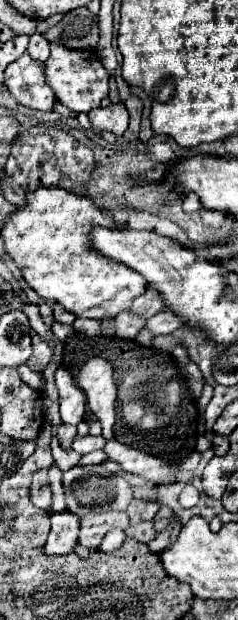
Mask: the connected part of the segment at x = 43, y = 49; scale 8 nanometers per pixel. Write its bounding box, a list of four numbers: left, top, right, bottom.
[27,33,49,61]

